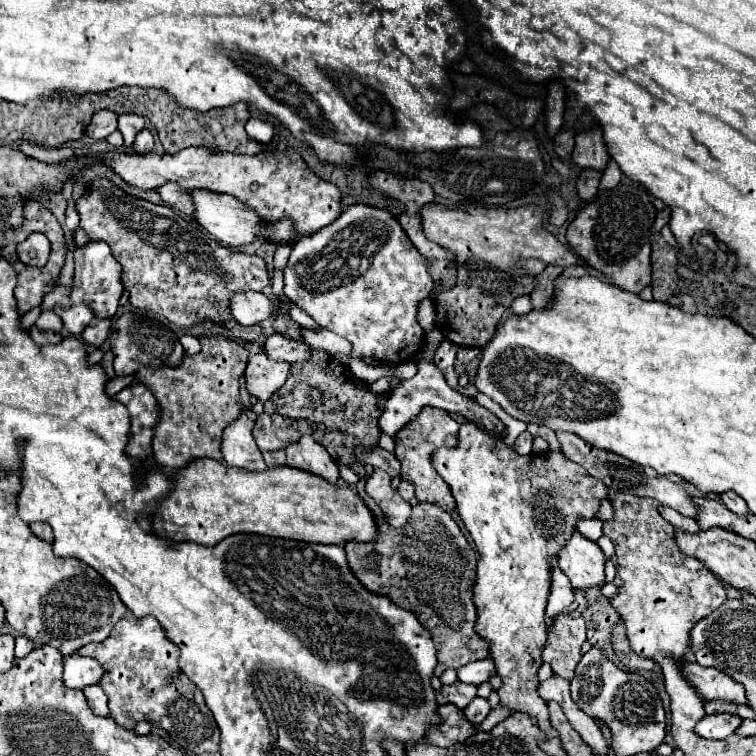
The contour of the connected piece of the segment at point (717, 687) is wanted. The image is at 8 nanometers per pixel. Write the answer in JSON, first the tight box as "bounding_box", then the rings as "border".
{"bounding_box":[681,661,745,705],"border":[[[683,661],[681,663],[683,677],[691,683],[691,687],[701,693],[705,699],[721,699],[721,701],[733,701],[737,705],[745,705],[745,689],[735,679],[727,677],[723,671],[701,667],[695,661]]]}

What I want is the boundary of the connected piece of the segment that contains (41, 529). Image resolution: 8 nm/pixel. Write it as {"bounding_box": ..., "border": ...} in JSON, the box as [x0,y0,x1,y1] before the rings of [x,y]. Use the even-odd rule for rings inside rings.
{"bounding_box":[31,523,53,543],"border":[[[31,523],[31,531],[33,531],[39,539],[43,539],[43,541],[47,541],[47,543],[53,543],[53,531],[51,531],[51,527],[49,527],[47,523]]]}

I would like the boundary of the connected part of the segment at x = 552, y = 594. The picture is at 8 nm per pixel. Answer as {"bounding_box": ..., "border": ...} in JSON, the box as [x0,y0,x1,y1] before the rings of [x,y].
{"bounding_box":[545,557,575,627],"border":[[[557,557],[551,559],[551,589],[549,589],[549,601],[547,601],[547,611],[545,611],[545,619],[547,625],[551,627],[555,617],[561,615],[575,599],[573,587],[567,579],[567,575],[561,573],[561,569],[557,567]]]}

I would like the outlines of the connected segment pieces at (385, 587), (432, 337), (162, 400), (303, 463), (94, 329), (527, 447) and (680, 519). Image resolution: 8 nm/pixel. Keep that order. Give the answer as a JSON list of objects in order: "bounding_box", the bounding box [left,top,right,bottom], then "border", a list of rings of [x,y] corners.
[{"bounding_box":[347,479,489,691],"border":[[[365,479],[357,481],[357,495],[369,505],[377,523],[377,537],[369,543],[347,541],[347,565],[359,583],[371,593],[387,595],[395,605],[411,611],[431,633],[437,649],[437,665],[431,677],[435,691],[441,689],[439,675],[445,669],[459,669],[465,663],[487,659],[489,645],[475,633],[475,549],[467,543],[455,519],[437,505],[413,503],[411,517],[399,529],[393,529],[381,517],[377,503],[365,493]]]},{"bounding_box":[379,329,505,437],"border":[[[433,329],[431,333],[427,333],[427,337],[425,337],[427,347],[425,347],[425,351],[421,353],[421,357],[419,357],[419,361],[417,361],[417,375],[415,375],[413,379],[401,381],[401,383],[399,383],[395,389],[391,389],[389,395],[387,395],[385,411],[383,411],[381,419],[379,419],[381,431],[383,431],[385,435],[389,435],[389,437],[395,437],[395,433],[397,433],[399,429],[403,429],[403,425],[407,425],[411,419],[415,419],[423,407],[431,405],[431,407],[439,407],[439,409],[443,409],[443,411],[447,411],[447,413],[451,413],[451,415],[461,415],[463,419],[479,425],[479,429],[483,429],[483,431],[487,431],[487,433],[491,433],[491,435],[505,435],[505,425],[503,425],[489,409],[477,405],[471,397],[465,397],[465,395],[461,395],[459,391],[451,389],[451,387],[447,385],[441,369],[433,363],[433,355],[435,355],[435,351],[437,351],[437,347],[441,345],[443,339],[445,339],[445,337],[439,333],[439,329]]]},{"bounding_box":[139,335,249,471],"border":[[[203,335],[199,337],[203,351],[187,355],[179,367],[161,369],[139,369],[141,381],[151,389],[161,405],[161,417],[155,427],[153,457],[159,465],[173,471],[183,469],[191,459],[197,457],[221,457],[221,433],[241,413],[239,407],[239,379],[245,373],[249,351],[243,343],[229,341],[225,337]]]},{"bounding_box":[287,437,339,483],"border":[[[301,437],[299,443],[287,445],[287,465],[319,475],[329,483],[339,481],[339,467],[331,461],[329,453],[313,437]]]},{"bounding_box":[81,319,111,347],"border":[[[95,319],[81,333],[81,339],[91,347],[101,347],[109,335],[109,329],[111,329],[111,319]]]},{"bounding_box":[513,431,533,455],"border":[[[525,431],[525,433],[521,433],[521,435],[517,437],[513,449],[515,449],[519,455],[531,455],[531,443],[533,443],[533,435]]]},{"bounding_box":[661,507,701,533],"border":[[[661,507],[661,513],[663,513],[663,517],[667,517],[667,521],[669,521],[675,529],[679,529],[679,531],[683,531],[683,533],[697,533],[697,531],[701,531],[701,527],[699,527],[699,523],[697,523],[695,519],[683,517],[681,513],[671,511],[671,507]]]}]

